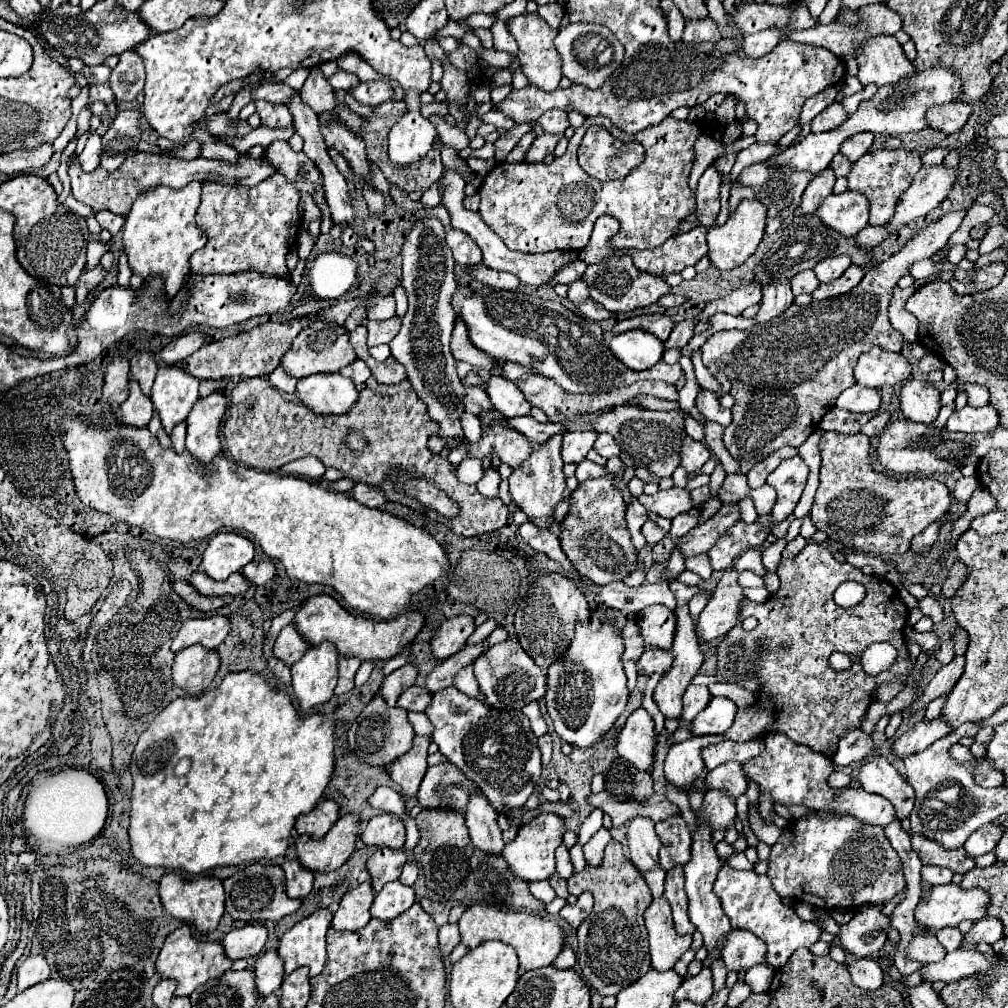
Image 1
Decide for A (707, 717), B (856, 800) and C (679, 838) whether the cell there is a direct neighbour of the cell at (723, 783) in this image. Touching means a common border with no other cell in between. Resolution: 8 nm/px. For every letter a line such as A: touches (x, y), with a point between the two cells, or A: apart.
A: apart
B: touches (745, 773)
C: apart

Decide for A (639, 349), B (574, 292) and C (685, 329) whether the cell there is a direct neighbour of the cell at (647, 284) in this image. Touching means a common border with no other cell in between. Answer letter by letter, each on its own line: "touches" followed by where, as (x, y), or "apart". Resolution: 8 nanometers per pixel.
A: apart
B: touches (586, 287)
C: apart

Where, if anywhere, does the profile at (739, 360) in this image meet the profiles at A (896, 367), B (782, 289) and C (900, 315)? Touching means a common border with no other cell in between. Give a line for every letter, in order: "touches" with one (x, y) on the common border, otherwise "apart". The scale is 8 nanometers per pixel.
A: touches (869, 350)
B: touches (776, 317)
C: touches (889, 318)

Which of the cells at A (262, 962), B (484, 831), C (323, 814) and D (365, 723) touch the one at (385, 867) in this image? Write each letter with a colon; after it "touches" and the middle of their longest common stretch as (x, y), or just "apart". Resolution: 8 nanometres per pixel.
A: apart
B: apart
C: apart
D: apart

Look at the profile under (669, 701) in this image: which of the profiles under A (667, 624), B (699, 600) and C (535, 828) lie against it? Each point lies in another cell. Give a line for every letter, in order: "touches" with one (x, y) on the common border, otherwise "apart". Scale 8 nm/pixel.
A: touches (674, 628)
B: touches (689, 610)
C: apart

